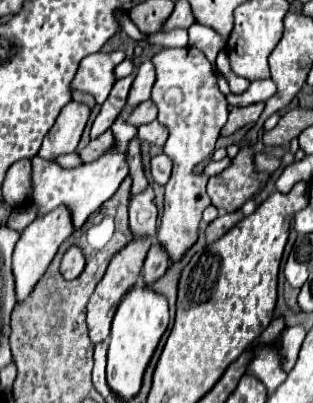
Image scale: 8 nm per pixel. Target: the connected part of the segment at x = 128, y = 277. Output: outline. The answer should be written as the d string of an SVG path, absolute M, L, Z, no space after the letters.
M134 239L130 241L124 249L120 249L108 269L106 269L106 275L102 277L102 281L98 283L98 287L94 289L90 301L88 301L88 317L86 317L86 323L88 323L88 329L90 329L90 339L92 343L100 343L104 339L108 339L110 335L110 323L112 323L112 315L116 313L116 307L120 305L120 299L124 297L124 291L128 291L128 287L134 287L136 281L138 281L138 275L142 271L142 263L146 259L146 253L152 245L152 239Z

